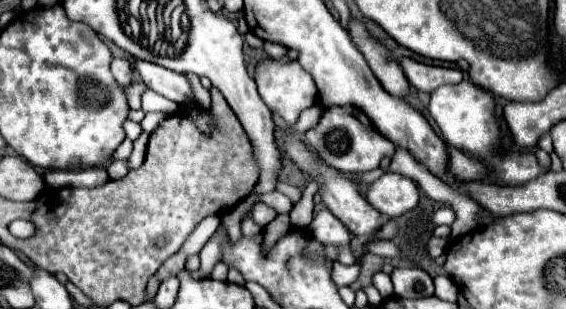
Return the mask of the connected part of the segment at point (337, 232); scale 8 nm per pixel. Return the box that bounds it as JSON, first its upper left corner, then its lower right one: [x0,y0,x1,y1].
[309,209,355,265]

